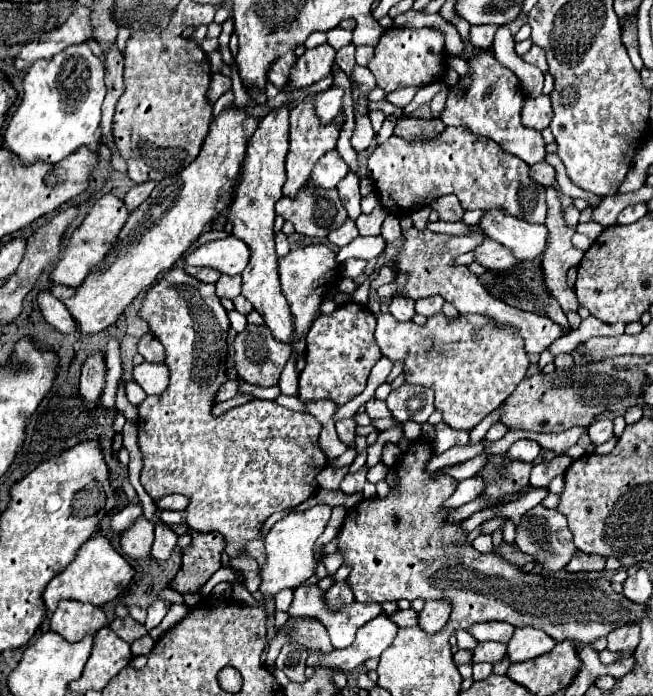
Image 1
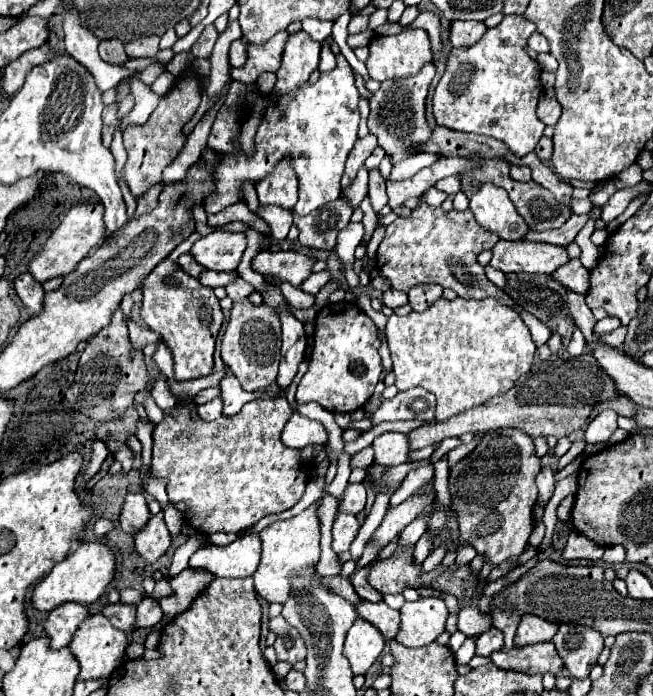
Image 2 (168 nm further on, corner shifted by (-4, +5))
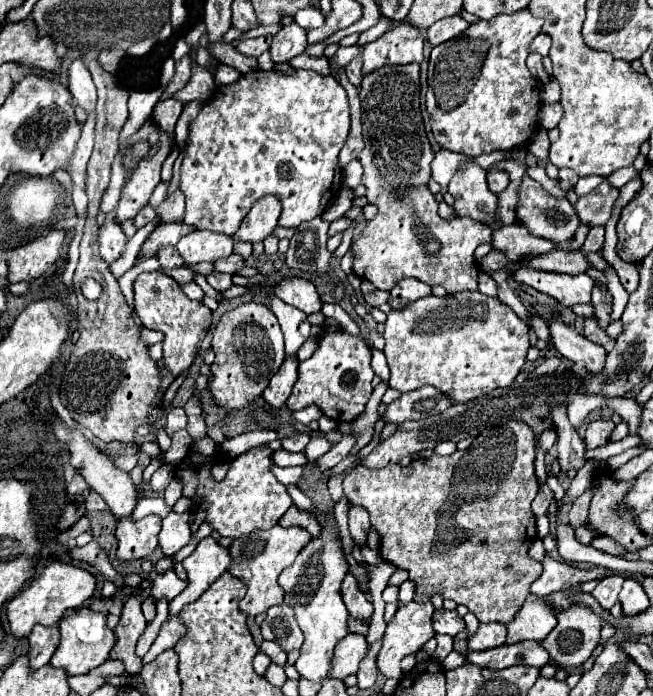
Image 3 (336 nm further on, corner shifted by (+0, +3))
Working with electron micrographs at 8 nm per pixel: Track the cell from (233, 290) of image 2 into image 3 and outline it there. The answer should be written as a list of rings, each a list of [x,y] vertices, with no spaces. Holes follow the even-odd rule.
[[[214,272],[214,274],[206,276],[206,280],[208,280],[208,284],[210,284],[212,288],[216,288],[216,290],[220,290],[220,292],[224,292],[224,290],[228,290],[228,288],[234,286],[234,282],[232,282],[232,274]]]

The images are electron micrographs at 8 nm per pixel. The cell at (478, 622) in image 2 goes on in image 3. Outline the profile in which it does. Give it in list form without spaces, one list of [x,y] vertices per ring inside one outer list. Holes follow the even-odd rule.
[[[436,610],[434,614],[434,630],[436,634],[448,634],[456,636],[460,630],[464,630],[464,620],[458,616],[456,610]]]

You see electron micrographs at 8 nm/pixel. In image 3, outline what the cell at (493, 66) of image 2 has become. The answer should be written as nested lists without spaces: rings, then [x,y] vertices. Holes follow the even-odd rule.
[[[518,10],[514,14],[500,14],[488,22],[480,20],[478,24],[472,24],[464,34],[460,34],[460,38],[452,38],[432,48],[426,110],[430,114],[432,134],[442,148],[478,156],[484,152],[512,150],[516,146],[524,146],[532,138],[538,128],[540,84],[530,74],[526,56],[532,38],[540,32],[540,26],[540,18],[534,18],[528,10]]]

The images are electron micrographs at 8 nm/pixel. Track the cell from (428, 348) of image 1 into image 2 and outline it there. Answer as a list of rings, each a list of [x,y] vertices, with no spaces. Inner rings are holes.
[[[440,298],[424,312],[412,312],[408,316],[392,314],[386,324],[386,340],[392,354],[392,372],[396,374],[396,388],[408,390],[422,386],[436,396],[436,420],[448,420],[450,416],[484,404],[484,400],[508,392],[516,380],[532,366],[536,344],[528,326],[522,322],[514,308],[498,304],[498,300],[446,300]]]

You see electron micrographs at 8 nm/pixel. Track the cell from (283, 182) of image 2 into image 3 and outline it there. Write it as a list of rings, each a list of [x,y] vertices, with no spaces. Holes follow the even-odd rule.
[[[264,196],[254,202],[252,210],[246,214],[242,220],[242,226],[234,240],[248,240],[248,242],[258,242],[264,240],[266,236],[272,234],[274,226],[278,224],[282,212],[282,204],[278,196]]]

